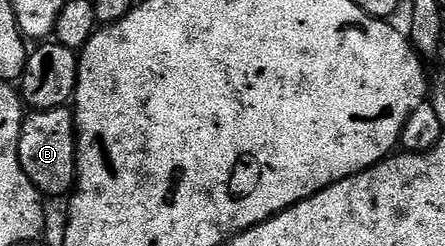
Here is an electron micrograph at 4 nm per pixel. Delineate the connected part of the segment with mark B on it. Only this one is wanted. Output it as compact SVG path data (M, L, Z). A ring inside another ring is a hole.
M68 106L29 113L20 129L18 160L22 164L22 172L26 172L41 195L63 199L76 185L75 113Z

